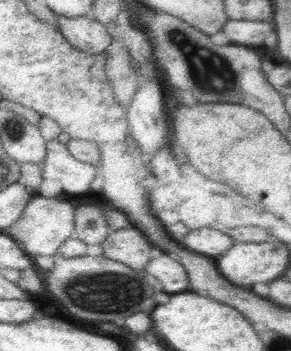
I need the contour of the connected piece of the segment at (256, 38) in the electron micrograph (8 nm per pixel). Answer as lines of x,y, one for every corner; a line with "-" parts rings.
226,21
222,27
222,33
226,35
228,43
234,45
252,45
260,47
264,43
264,37
274,31
272,23
264,21

